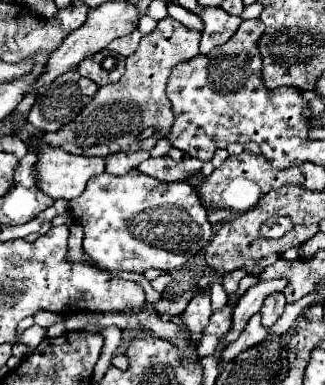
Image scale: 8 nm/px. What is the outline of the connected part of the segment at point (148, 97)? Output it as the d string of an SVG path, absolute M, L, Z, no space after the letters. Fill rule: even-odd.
M172 17L158 21L156 29L142 37L136 53L126 57L126 71L120 77L120 81L100 87L98 93L92 97L90 105L86 105L72 123L68 123L56 133L44 133L40 139L54 147L62 147L68 153L86 157L106 157L110 153L138 151L138 149L150 151L158 139L168 135L168 129L172 127L174 121L172 103L168 101L166 95L166 83L170 71L174 65L196 57L200 53L198 43L200 43L198 31L186 29ZM144 127L154 127L156 133L150 139L136 141L136 135Z

